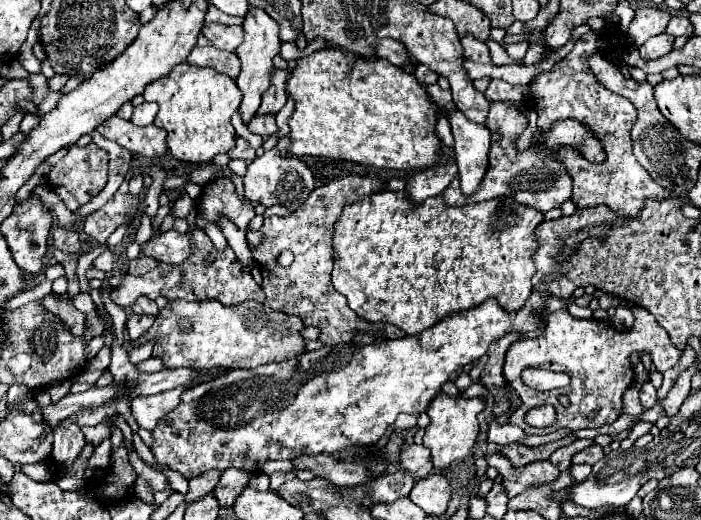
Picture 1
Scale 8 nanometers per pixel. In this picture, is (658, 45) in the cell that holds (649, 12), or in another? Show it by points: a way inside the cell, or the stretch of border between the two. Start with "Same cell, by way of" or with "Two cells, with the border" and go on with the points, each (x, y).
Two cells, with the border (638, 49), (647, 40), (649, 40), (649, 38), (652, 38), (653, 36), (658, 36), (659, 34), (666, 33)

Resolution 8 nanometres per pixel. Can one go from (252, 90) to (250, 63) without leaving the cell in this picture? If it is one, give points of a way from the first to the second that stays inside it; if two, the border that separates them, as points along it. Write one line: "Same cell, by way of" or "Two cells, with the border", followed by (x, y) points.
Same cell, by way of (253, 88)

